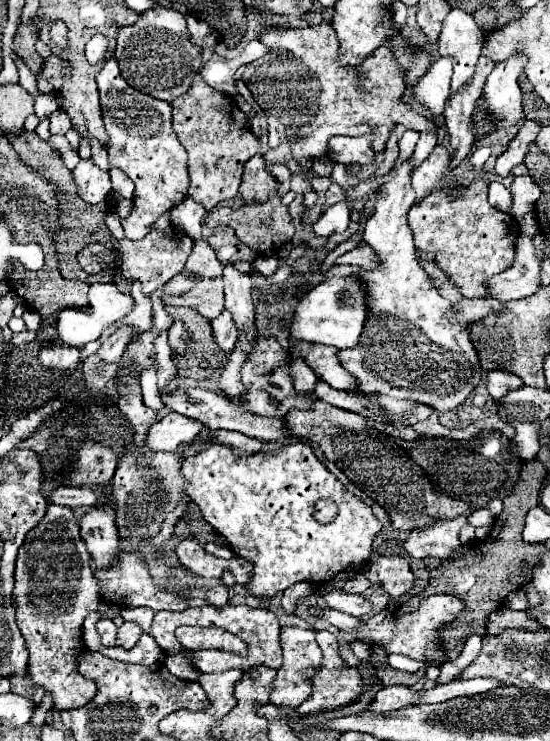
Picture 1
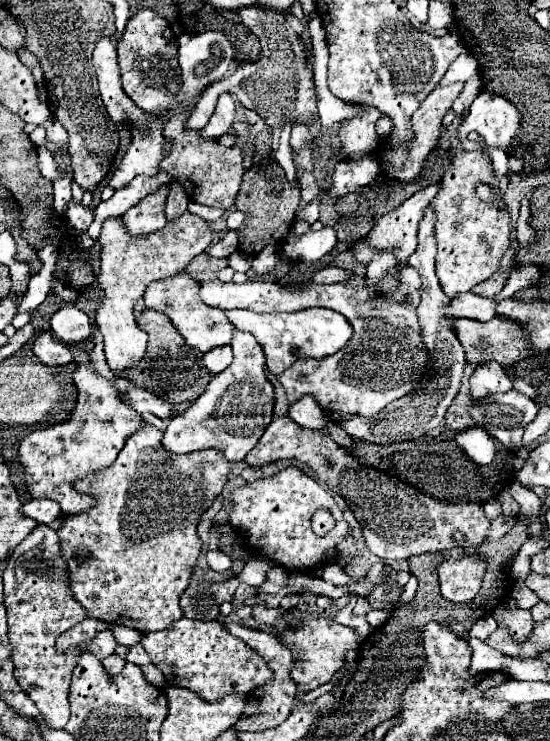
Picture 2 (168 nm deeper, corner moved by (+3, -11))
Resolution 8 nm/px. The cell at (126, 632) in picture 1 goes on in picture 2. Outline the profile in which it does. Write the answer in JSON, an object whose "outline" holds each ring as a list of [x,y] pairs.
{"outline":[[[115,653],[109,655],[107,659],[103,659],[101,663],[103,663],[103,667],[105,667],[105,671],[107,671],[109,675],[117,675],[117,673],[125,667],[125,659],[121,659],[121,657],[115,655]]]}

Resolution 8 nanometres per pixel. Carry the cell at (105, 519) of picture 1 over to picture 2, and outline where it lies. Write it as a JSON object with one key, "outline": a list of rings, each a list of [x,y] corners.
{"outline":[[[91,365],[79,367],[73,373],[73,381],[77,385],[77,403],[71,415],[49,429],[29,433],[19,443],[19,463],[25,469],[25,483],[31,497],[49,497],[71,515],[87,511],[93,503],[91,495],[75,493],[71,483],[89,471],[109,467],[125,447],[125,441],[143,427],[141,415],[125,407],[125,403],[117,399],[117,389],[109,385],[107,379],[99,377]]]}

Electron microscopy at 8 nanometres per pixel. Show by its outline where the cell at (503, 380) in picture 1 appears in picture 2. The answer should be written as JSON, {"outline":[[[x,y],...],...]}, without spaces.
{"outline":[[[497,361],[477,365],[469,379],[469,385],[471,385],[469,393],[475,399],[481,399],[489,393],[505,393],[513,389],[511,379],[507,377],[507,373],[503,371],[503,367]]]}

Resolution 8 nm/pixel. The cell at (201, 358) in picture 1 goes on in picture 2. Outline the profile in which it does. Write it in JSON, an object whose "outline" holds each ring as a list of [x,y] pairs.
{"outline":[[[143,307],[141,317],[137,319],[137,325],[149,335],[145,357],[135,365],[129,367],[129,371],[121,373],[123,379],[135,383],[137,387],[151,391],[155,395],[161,395],[167,403],[183,403],[183,401],[195,401],[207,387],[211,375],[203,367],[203,355],[193,351],[191,347],[185,347],[185,341],[177,335],[177,329],[165,315]]]}

